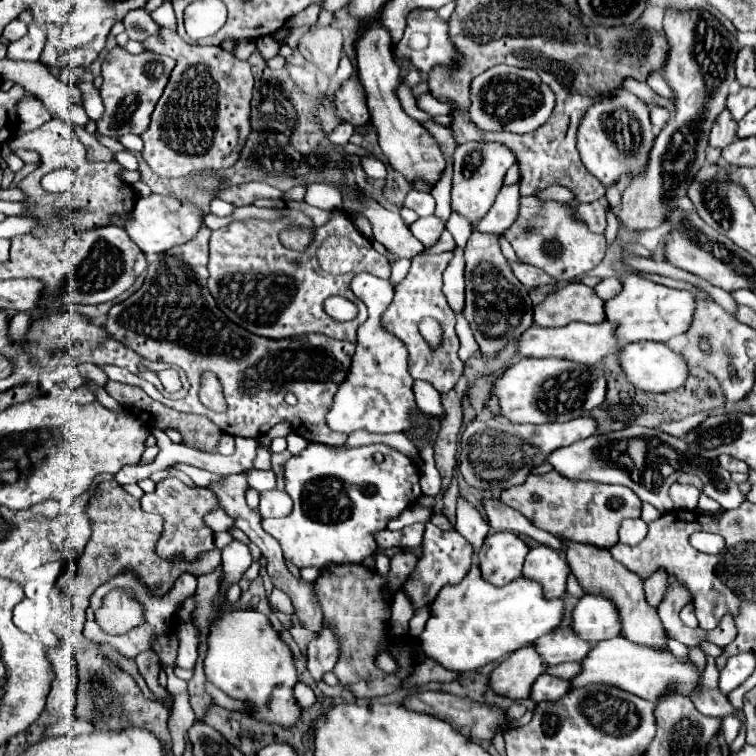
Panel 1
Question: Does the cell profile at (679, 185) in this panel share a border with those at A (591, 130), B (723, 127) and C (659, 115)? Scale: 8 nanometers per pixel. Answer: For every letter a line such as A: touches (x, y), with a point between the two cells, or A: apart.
A: touches (647, 161)
B: touches (712, 125)
C: touches (665, 123)

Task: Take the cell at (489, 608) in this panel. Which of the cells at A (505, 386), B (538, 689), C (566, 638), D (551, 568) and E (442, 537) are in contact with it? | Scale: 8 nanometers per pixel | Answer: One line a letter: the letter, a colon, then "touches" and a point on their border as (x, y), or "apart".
A: apart
B: apart
C: touches (546, 634)
D: touches (541, 588)
E: touches (453, 583)

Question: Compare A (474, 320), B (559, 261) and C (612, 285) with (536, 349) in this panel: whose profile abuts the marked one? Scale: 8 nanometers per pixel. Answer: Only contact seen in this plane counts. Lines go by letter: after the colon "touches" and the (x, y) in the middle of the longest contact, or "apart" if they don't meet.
A: touches (523, 333)
B: apart
C: apart

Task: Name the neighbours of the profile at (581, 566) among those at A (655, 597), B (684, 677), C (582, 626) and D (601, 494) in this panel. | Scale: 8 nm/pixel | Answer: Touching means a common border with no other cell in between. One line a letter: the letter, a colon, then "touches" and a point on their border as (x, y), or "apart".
A: touches (644, 595)
B: touches (641, 643)
C: touches (613, 604)
D: touches (585, 542)

